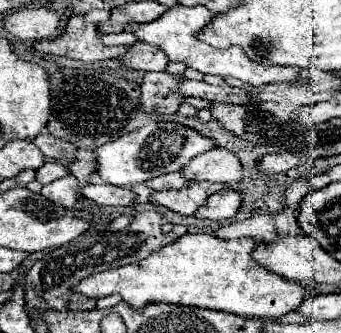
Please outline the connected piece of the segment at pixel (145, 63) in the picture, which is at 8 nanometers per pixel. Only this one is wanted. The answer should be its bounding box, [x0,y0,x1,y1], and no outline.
[123,41,169,71]

